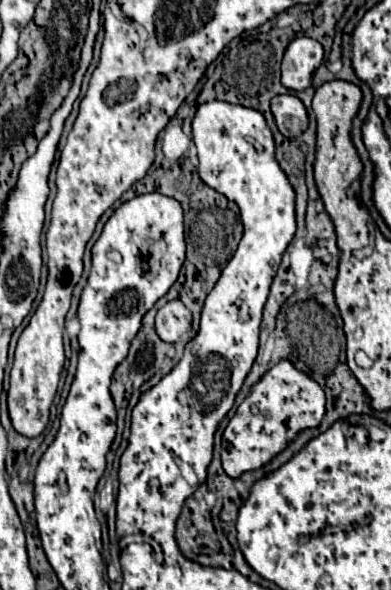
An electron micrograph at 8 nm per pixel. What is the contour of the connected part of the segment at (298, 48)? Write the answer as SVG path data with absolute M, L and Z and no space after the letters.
M298 37L294 39L282 59L282 85L292 91L308 89L314 71L324 59L324 49L316 39Z

